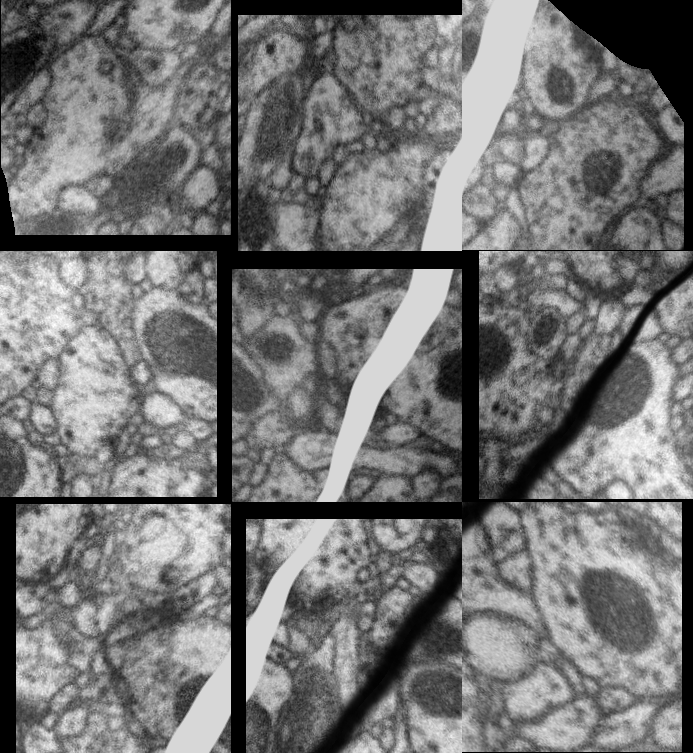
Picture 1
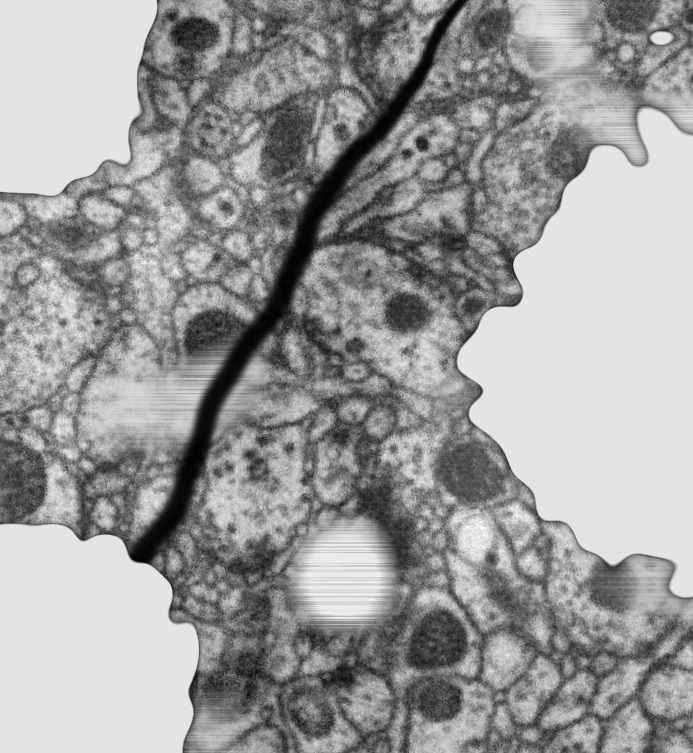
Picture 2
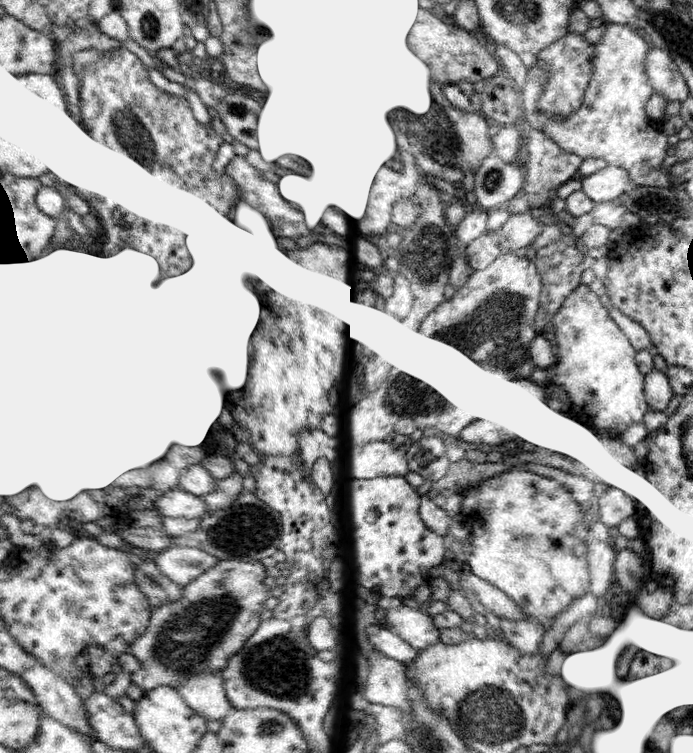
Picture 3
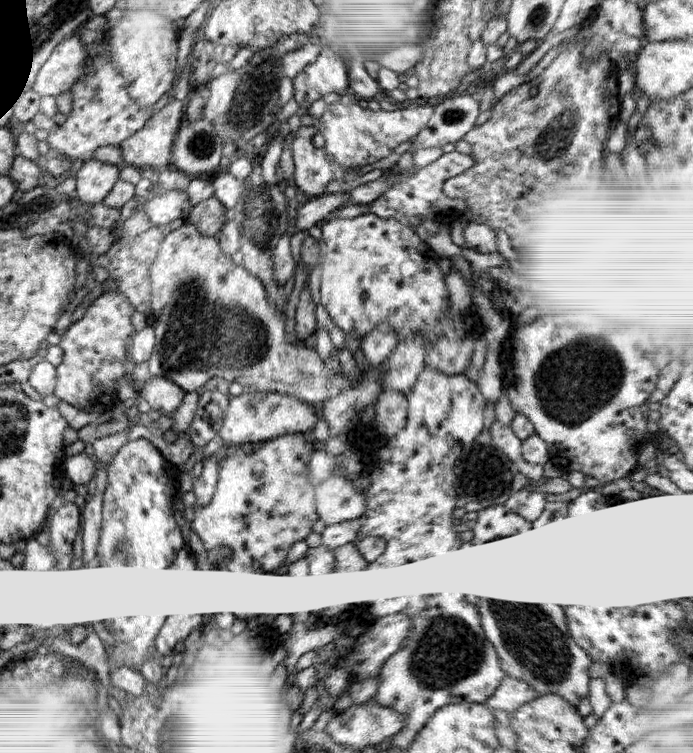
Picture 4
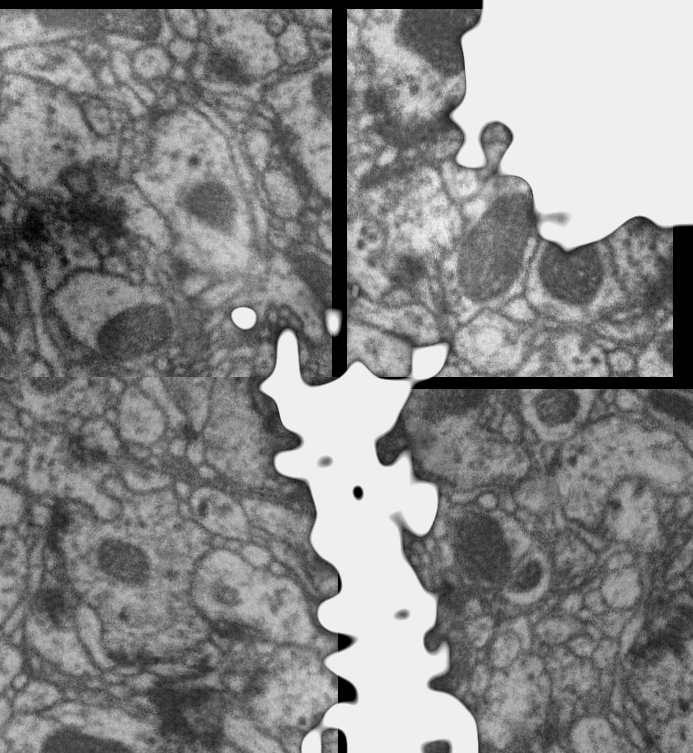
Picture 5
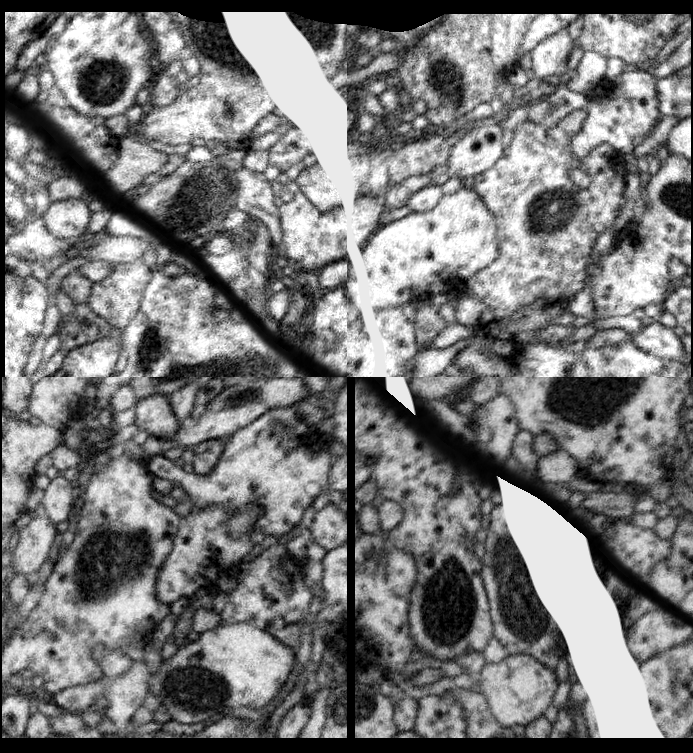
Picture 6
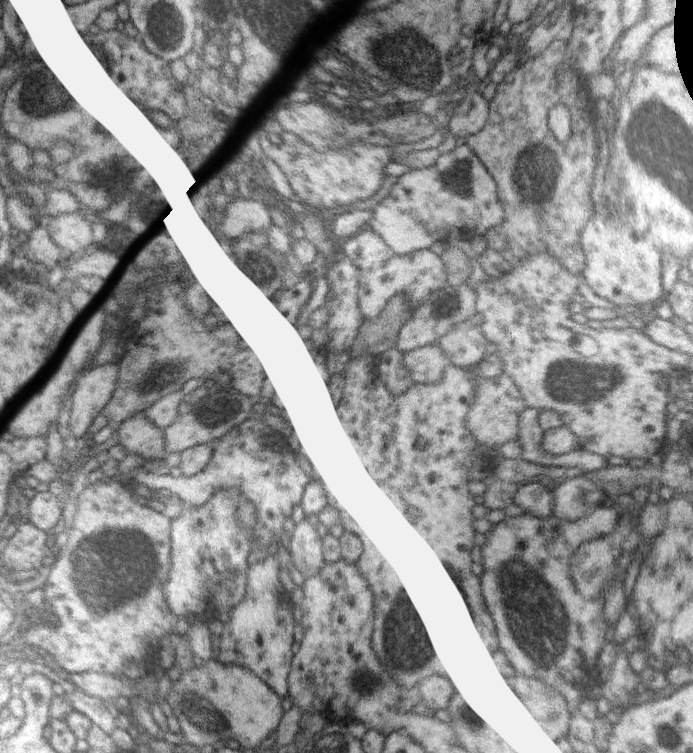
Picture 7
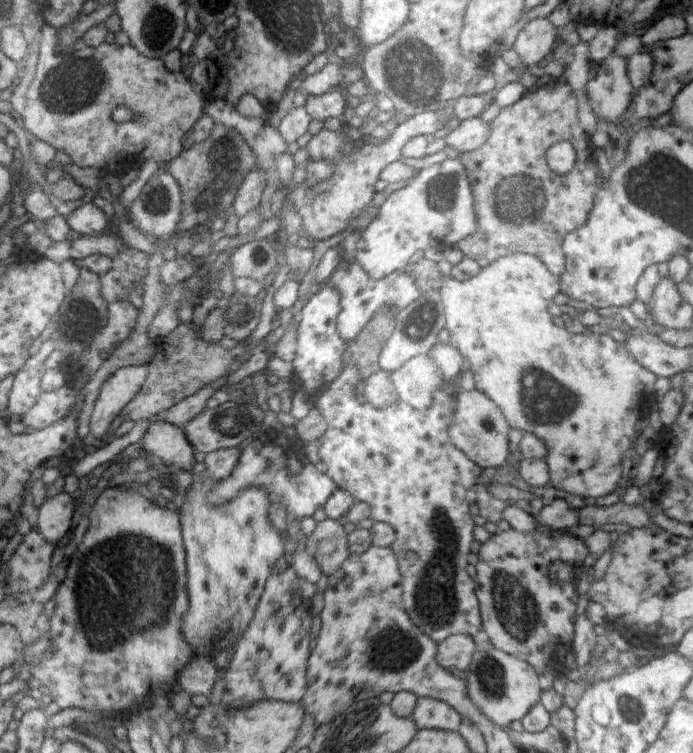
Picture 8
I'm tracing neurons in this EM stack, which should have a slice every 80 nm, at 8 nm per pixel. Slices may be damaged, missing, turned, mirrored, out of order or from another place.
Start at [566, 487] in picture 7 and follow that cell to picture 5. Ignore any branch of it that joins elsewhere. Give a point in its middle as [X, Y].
[458, 176]

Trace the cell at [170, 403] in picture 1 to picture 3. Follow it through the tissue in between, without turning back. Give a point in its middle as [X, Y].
[492, 430]

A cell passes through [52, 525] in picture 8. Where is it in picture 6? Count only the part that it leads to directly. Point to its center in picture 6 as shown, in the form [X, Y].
[59, 503]

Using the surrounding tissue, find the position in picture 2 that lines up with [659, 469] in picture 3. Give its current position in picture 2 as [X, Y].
[65, 496]

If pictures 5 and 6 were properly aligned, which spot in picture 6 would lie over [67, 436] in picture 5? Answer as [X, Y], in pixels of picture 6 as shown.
[618, 74]

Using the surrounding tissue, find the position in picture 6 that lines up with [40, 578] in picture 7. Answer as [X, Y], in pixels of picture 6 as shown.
[34, 584]

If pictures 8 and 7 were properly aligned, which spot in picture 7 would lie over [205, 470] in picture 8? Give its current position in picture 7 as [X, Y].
[183, 465]

